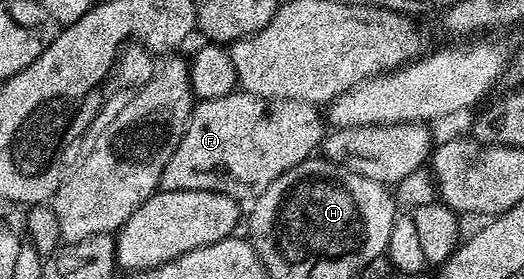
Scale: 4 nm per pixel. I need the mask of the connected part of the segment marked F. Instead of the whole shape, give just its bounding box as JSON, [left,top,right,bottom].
[160,92,326,200]

